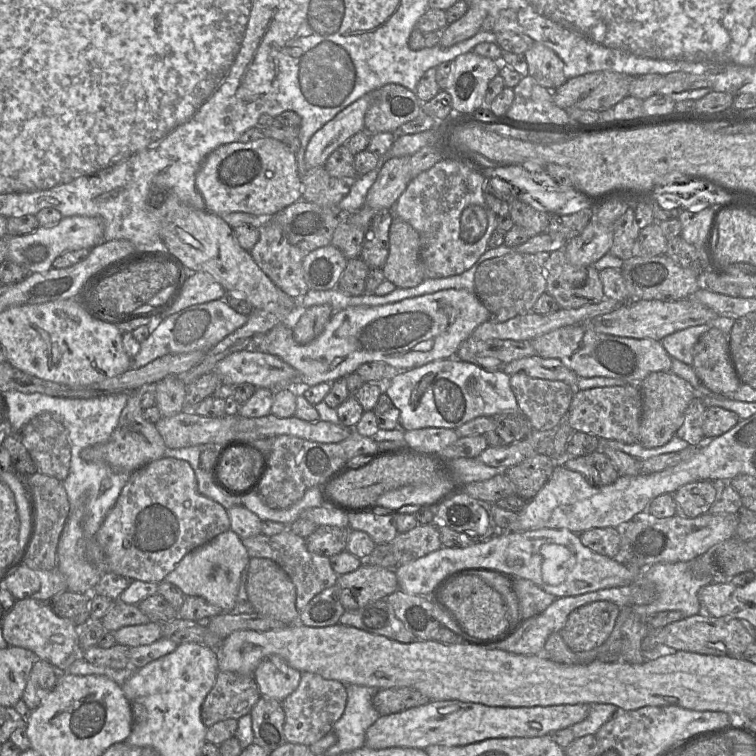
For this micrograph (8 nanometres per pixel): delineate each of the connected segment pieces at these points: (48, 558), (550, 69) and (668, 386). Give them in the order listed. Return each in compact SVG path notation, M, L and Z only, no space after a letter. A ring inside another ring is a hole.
M36 472L27 480L29 491L35 514L35 531L29 547L25 565L31 569L53 570L57 567L57 545L70 513L70 503L67 493L60 481L52 476Z
M534 42L524 53L529 75L539 85L553 91L567 80L562 59L550 48Z
M652 372L640 384L642 417L639 439L645 448L656 448L669 442L681 426L685 411L694 398L694 389L685 379L672 372Z

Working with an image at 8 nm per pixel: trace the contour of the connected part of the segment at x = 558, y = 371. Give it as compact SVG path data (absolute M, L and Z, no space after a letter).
M537 355L514 360L504 367L503 372L509 376L525 373L532 378L562 381L574 387L579 379L559 359L542 358Z

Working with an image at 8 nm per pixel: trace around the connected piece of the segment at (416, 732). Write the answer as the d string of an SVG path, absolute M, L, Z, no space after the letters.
M458 700L429 701L422 706L380 716L366 730L364 747L373 750L393 747L425 749L431 745L466 746L493 738L542 737L583 721L589 710L590 704L492 707Z

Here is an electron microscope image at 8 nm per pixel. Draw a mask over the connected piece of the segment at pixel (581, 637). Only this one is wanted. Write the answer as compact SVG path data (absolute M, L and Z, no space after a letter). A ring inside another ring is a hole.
M596 601L573 610L560 634L573 652L590 651L609 638L620 607L610 601Z

